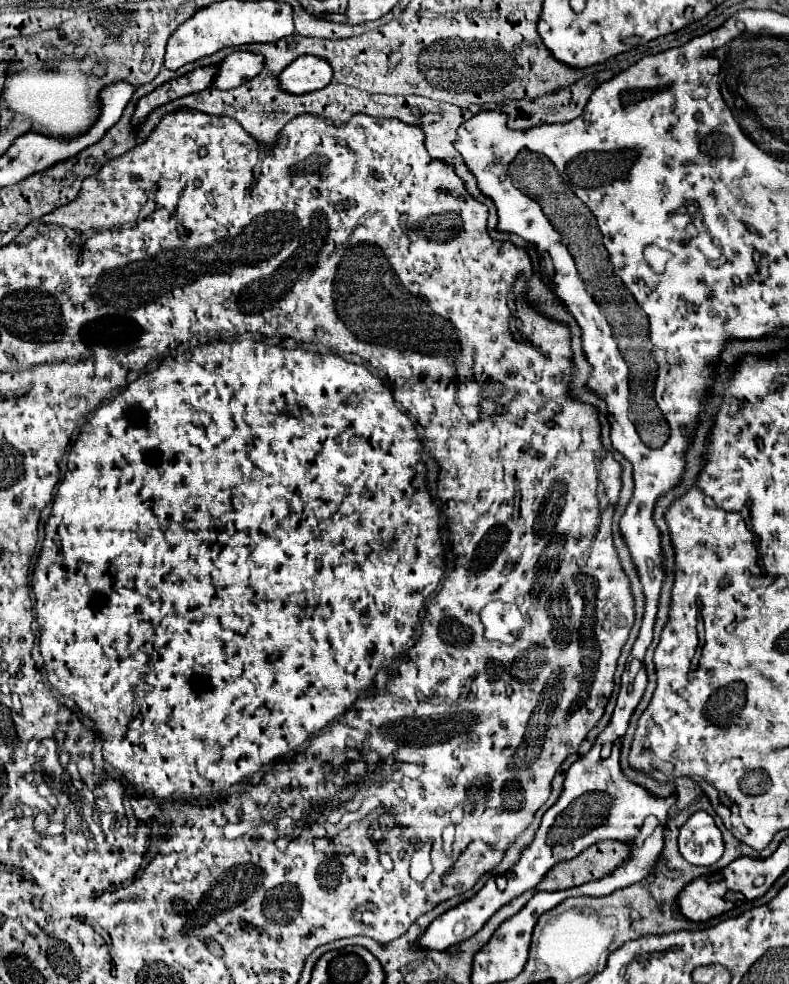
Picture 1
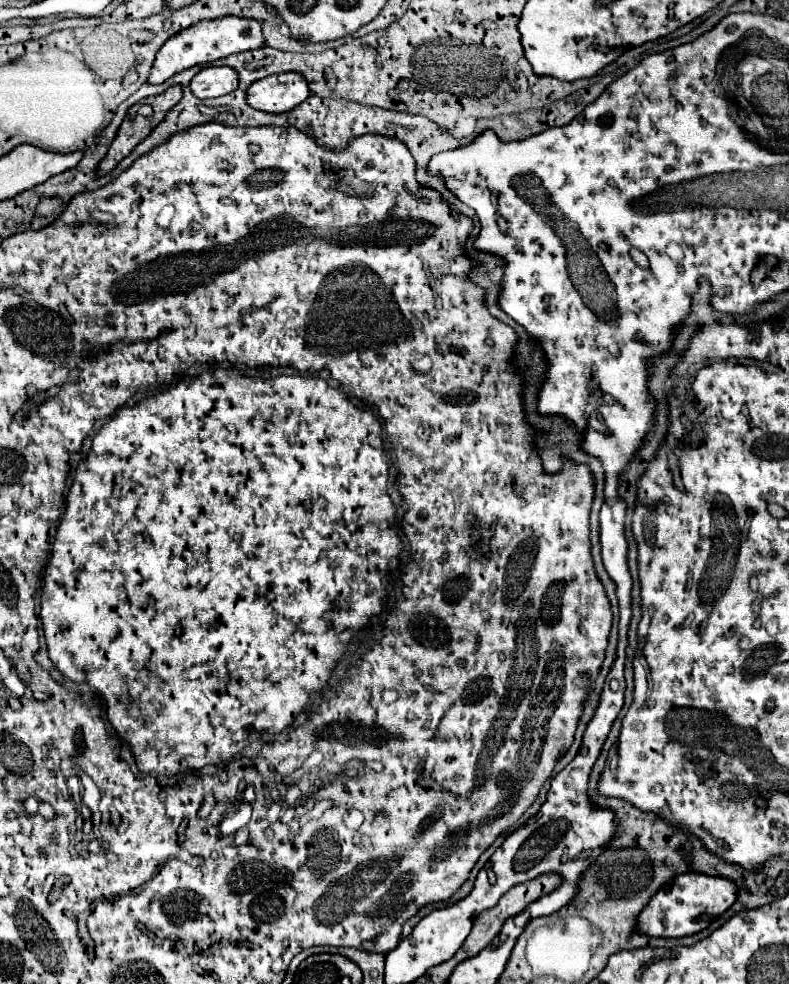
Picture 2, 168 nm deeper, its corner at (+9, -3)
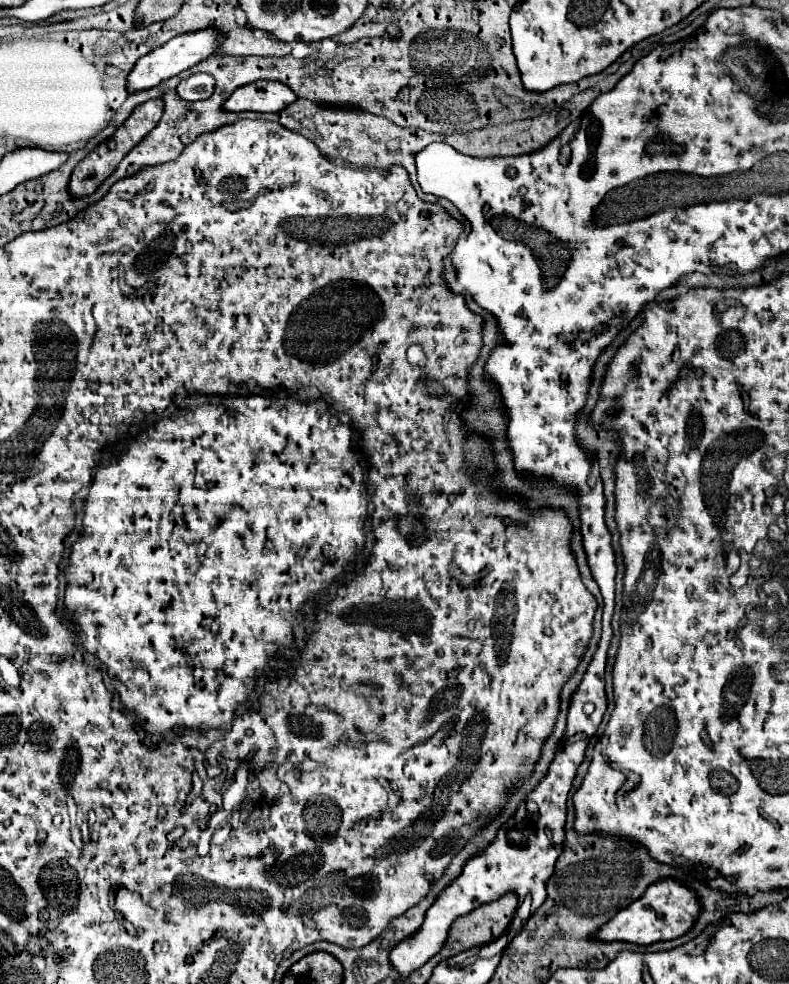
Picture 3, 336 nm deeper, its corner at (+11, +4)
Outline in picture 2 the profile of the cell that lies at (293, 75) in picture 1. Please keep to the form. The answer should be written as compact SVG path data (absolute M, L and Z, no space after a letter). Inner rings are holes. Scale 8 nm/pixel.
M285 72L253 82L247 90L247 104L261 112L281 114L299 106L309 94L307 82L301 74Z

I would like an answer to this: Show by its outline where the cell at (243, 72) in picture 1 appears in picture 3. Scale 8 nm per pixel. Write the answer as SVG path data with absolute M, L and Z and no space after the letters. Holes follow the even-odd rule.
M195 73L177 85L177 93L185 101L207 99L211 97L213 89L215 89L215 79L209 73Z

